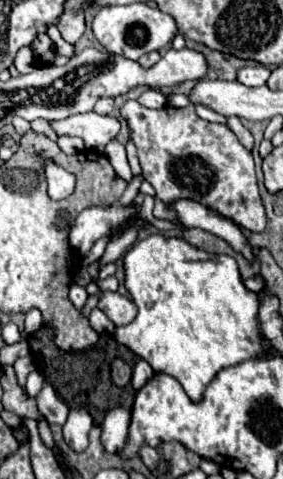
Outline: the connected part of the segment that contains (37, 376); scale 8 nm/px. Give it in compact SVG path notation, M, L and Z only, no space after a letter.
M31 371L29 373L29 377L27 377L27 393L29 393L29 397L35 397L37 395L37 391L41 389L41 385L43 385L43 375L41 375L41 371Z

